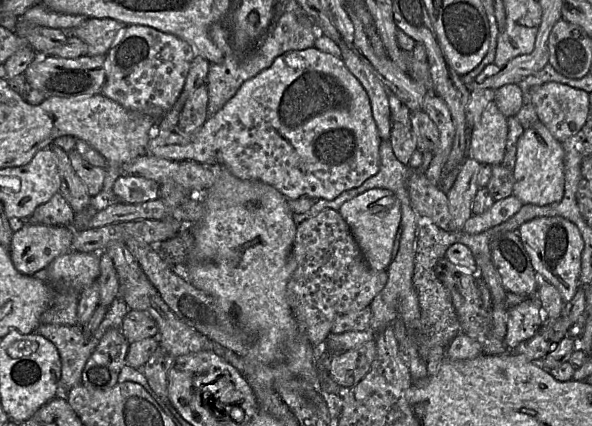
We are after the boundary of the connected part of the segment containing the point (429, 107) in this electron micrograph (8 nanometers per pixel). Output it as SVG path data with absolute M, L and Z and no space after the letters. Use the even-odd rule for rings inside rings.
M433 93L425 95L421 110L431 118L439 131L439 145L435 152L442 153L446 161L455 137L455 128L450 110L443 99Z

